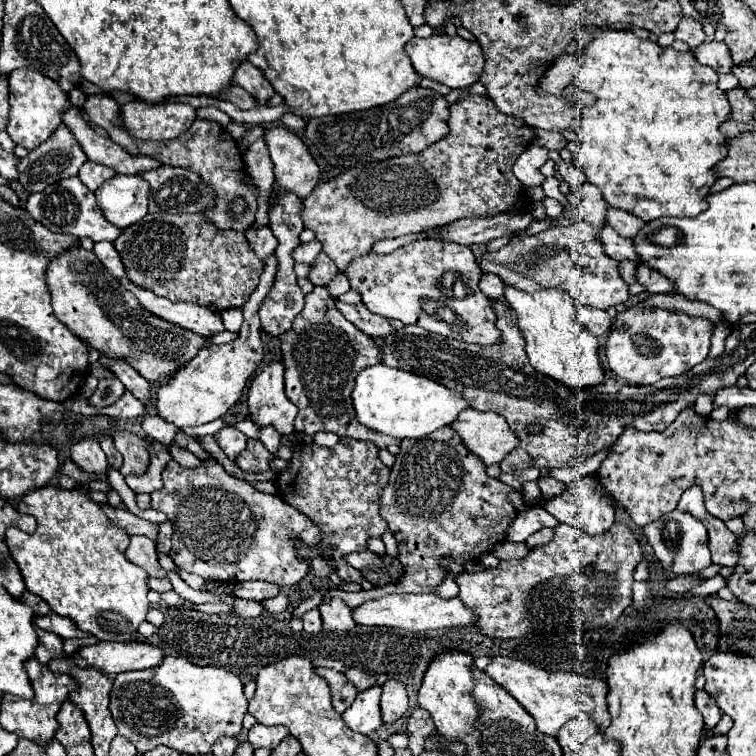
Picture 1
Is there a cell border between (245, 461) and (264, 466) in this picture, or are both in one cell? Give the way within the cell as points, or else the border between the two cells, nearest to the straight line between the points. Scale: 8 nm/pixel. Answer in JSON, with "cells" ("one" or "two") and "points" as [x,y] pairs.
{"cells":"one","points":[[254,464]]}

